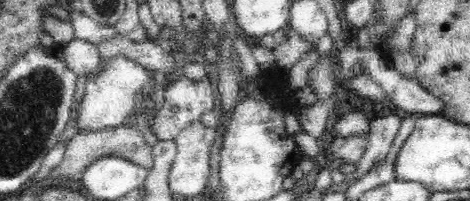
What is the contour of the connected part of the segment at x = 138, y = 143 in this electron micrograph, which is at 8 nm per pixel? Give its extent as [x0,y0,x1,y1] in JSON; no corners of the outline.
[47,123,154,184]

